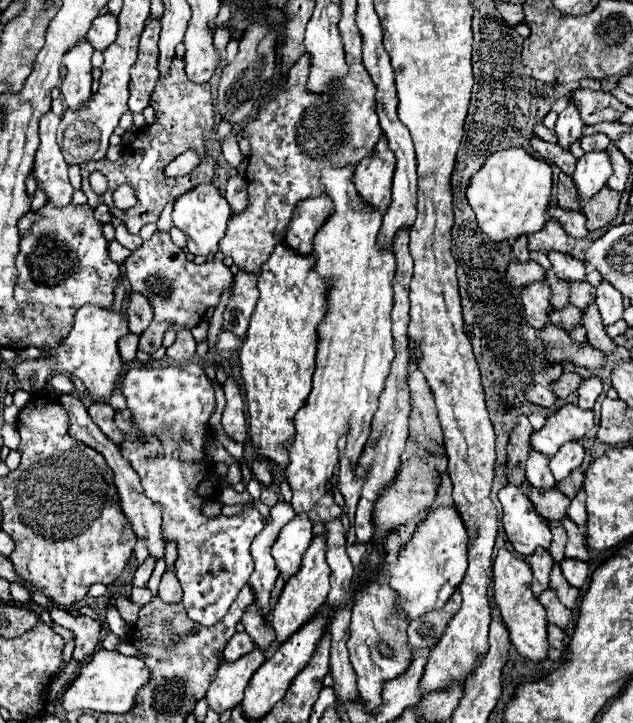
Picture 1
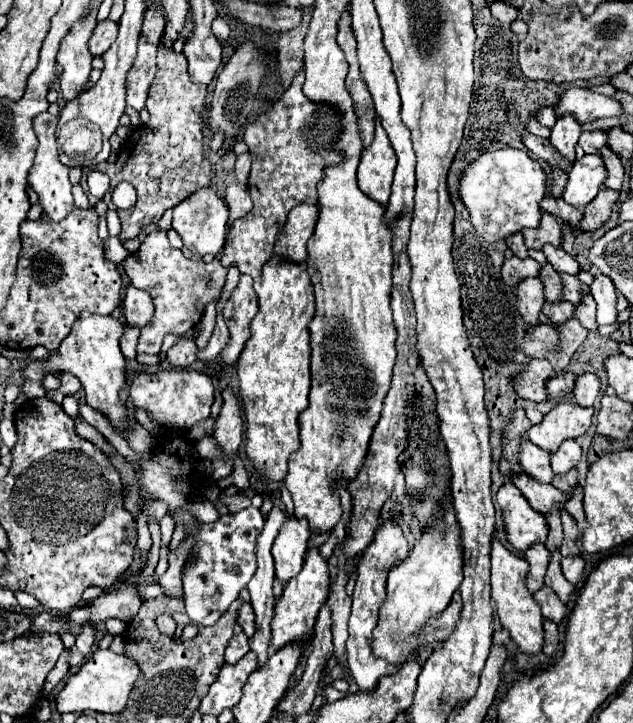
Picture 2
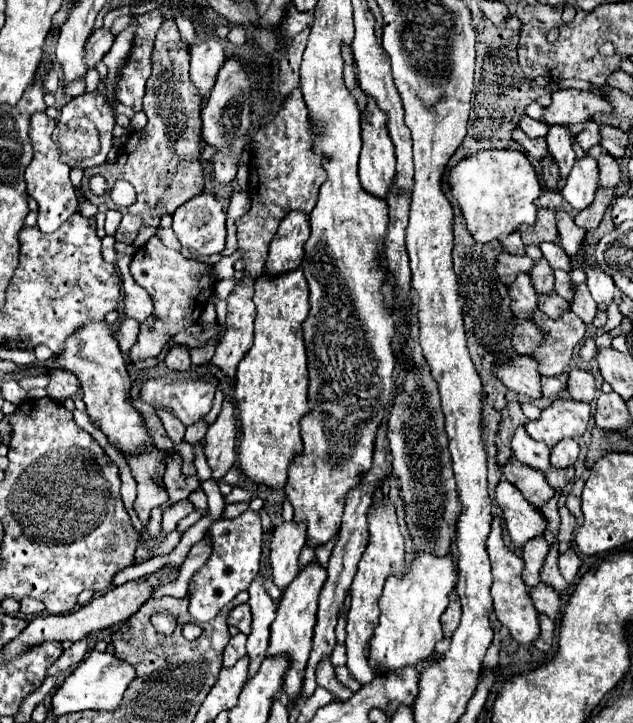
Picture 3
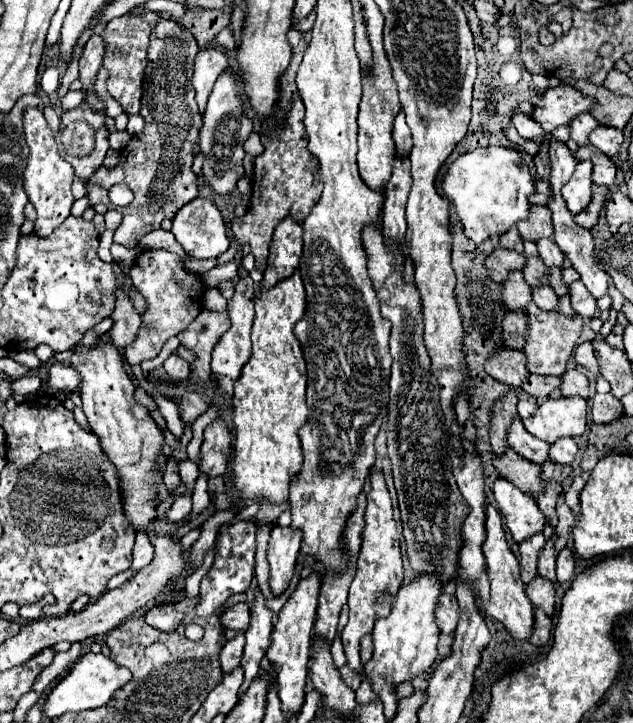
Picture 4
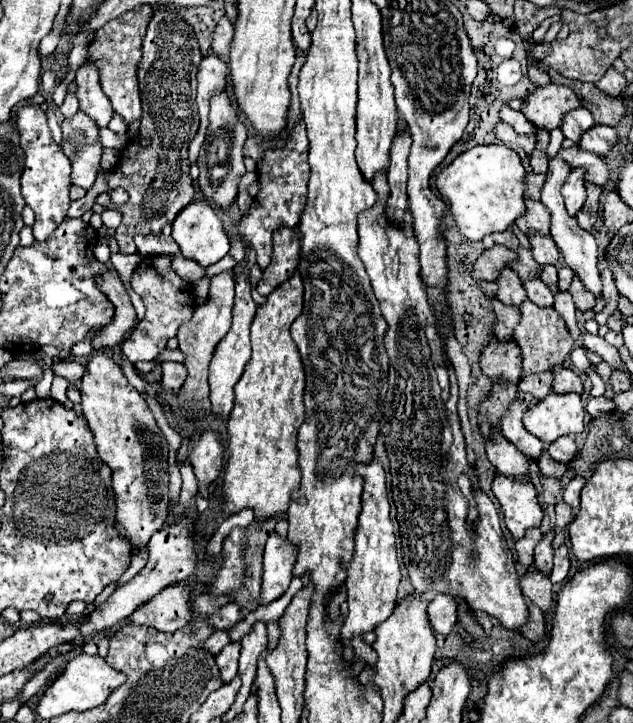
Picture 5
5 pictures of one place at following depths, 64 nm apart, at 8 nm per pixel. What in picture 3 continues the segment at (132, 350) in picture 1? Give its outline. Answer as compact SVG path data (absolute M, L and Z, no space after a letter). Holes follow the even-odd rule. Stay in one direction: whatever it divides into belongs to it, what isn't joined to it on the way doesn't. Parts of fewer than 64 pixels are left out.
M120 316L120 318L124 318L122 320L122 324L120 324L120 328L118 328L118 332L116 332L116 340L118 340L118 344L120 344L120 350L124 352L124 354L128 354L130 352L130 348L136 344L136 338L138 338L138 322L134 320L134 318L128 318L128 316Z

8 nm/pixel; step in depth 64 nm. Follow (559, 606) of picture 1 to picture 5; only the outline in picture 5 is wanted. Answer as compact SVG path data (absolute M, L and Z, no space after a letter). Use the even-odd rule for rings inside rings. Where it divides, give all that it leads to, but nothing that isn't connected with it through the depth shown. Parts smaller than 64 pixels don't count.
M536 568L528 570L528 574L520 576L520 588L526 600L534 602L540 610L548 612L552 608L552 582L546 574Z

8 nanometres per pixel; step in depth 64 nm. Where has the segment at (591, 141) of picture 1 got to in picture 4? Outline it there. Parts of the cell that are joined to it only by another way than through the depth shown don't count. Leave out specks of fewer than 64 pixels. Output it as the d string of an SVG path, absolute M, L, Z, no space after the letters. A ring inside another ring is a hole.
M584 112L584 114L576 116L576 120L572 120L572 124L570 124L570 138L572 138L578 146L584 146L584 144L588 144L588 134L590 134L596 126L598 126L598 122L596 122L588 112Z

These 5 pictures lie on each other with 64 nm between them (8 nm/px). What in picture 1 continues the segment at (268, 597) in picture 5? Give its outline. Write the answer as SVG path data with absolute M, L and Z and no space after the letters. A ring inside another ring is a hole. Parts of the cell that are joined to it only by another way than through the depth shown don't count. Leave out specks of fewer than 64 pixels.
M298 514L280 530L276 544L272 546L272 556L284 580L288 580L300 570L302 556L310 542L312 542L312 522L304 514Z

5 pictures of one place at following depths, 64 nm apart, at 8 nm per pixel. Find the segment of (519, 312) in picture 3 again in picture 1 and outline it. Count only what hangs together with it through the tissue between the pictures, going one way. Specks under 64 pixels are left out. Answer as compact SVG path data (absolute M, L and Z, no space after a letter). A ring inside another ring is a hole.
M546 282L526 284L522 288L522 306L524 306L528 322L536 330L544 328L548 324L548 310L552 308L552 304L550 304L550 286Z

